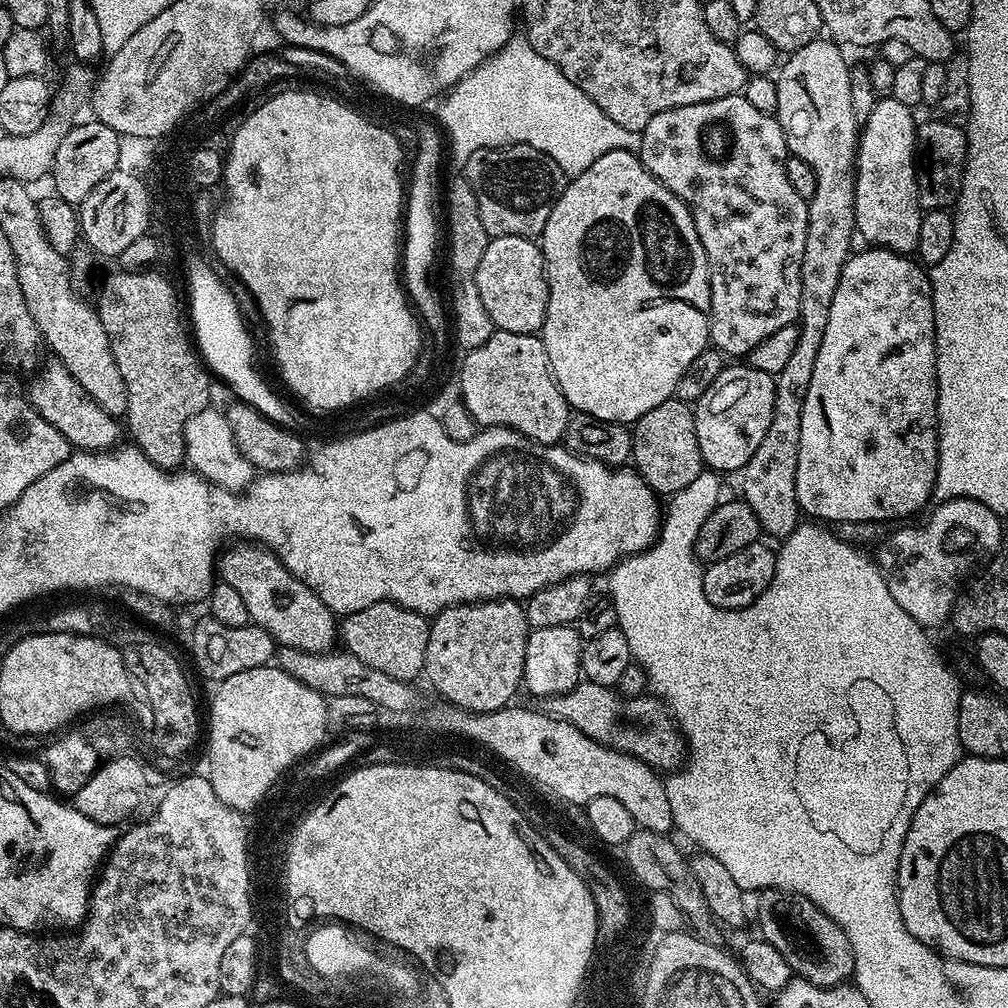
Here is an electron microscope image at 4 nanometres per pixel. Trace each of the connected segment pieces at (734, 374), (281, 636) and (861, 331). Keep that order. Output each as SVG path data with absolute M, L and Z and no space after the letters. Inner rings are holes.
M732 362L722 370L722 374L718 374L718 378L714 378L714 386L710 386L710 390L696 401L698 450L711 471L739 473L750 458L754 458L754 450L762 446L762 438L766 438L774 414L775 385L776 381L770 374L747 362Z
M236 542L228 547L219 557L218 576L246 602L251 623L269 632L277 645L285 648L327 652L337 643L337 617L324 605L322 598L310 590L310 586L286 570L283 562L269 548L255 542Z
M868 246L863 250L865 252L857 251L848 257L846 266L842 270L842 278L838 278L838 290L834 290L834 302L830 302L830 323L826 325L822 346L818 346L818 362L814 362L810 390L806 390L806 406L802 406L802 438L798 446L798 474L796 475L798 502L801 513L805 517L815 518L820 522L900 520L903 516L914 515L928 499L931 501L936 487L938 386L936 385L936 331L934 330L932 281L929 273L911 255L891 252L888 248L875 246Z

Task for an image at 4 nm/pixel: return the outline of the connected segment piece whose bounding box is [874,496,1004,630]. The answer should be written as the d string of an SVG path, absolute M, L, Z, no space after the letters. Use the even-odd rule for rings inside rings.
M963 496L941 501L936 507L924 526L908 526L886 536L874 552L890 594L926 630L949 621L964 576L977 563L995 556L1004 539L1001 517L976 499Z

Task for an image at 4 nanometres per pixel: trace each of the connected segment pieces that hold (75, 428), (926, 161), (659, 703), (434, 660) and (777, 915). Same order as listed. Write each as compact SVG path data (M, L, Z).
M52 358L49 361L48 368L41 367L35 377L37 380L26 388L28 401L36 412L42 414L42 418L46 418L46 422L50 422L50 426L54 426L58 434L71 442L73 449L102 452L117 447L121 443L120 432L122 436L121 425L120 428L116 425L119 424L117 417L106 414L106 410L102 410L102 406L98 406L98 402L94 402L94 398L90 398L90 394L82 390L82 386L78 386L61 360Z
M948 118L928 120L916 129L916 181L920 187L921 209L951 209L960 195L964 167L968 161L968 134Z
M581 682L574 690L551 697L546 708L557 720L574 725L582 734L594 738L628 756L646 762L661 773L679 769L686 760L686 741L667 704L652 694L623 696L615 687Z
M481 600L479 604L456 604L453 608L443 608L431 617L428 629L430 642L426 642L423 675L428 676L441 701L455 704L467 712L493 712L513 703L512 695L522 688L526 642L530 631L521 601Z
M766 888L755 900L754 920L756 916L760 923L759 935L782 953L782 958L790 962L797 977L823 988L833 988L835 984L845 983L853 975L854 954L850 938L846 938L842 926L818 910L810 898L781 888Z

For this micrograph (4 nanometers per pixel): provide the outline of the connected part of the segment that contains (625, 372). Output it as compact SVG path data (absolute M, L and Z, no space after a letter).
M610 150L610 154L602 154L602 158L598 158L598 162L590 166L590 170L582 170L582 174L571 177L565 183L554 210L550 210L550 218L546 218L544 234L539 237L538 243L540 251L544 254L544 271L548 274L548 309L542 339L546 346L546 354L550 358L552 377L562 390L569 409L585 412L606 422L631 426L638 418L642 418L642 414L646 414L646 410L654 410L654 406L662 406L662 402L673 399L678 378L686 374L686 366L690 366L690 362L694 362L694 358L698 358L698 354L702 354L702 350L710 344L708 259L688 207L674 193L666 190L662 182L658 182L647 172L636 152Z

